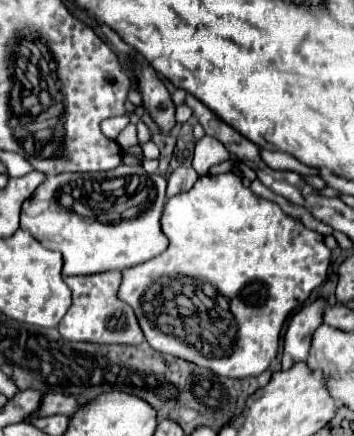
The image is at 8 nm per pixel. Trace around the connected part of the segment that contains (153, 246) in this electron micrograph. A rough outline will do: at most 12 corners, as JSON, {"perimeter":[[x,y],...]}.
{"perimeter":[[143,167],[47,177],[21,229],[65,275],[161,255],[167,181]]}

